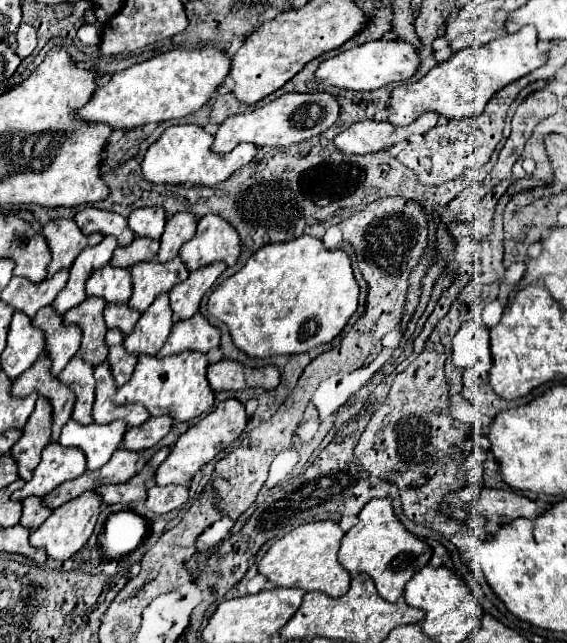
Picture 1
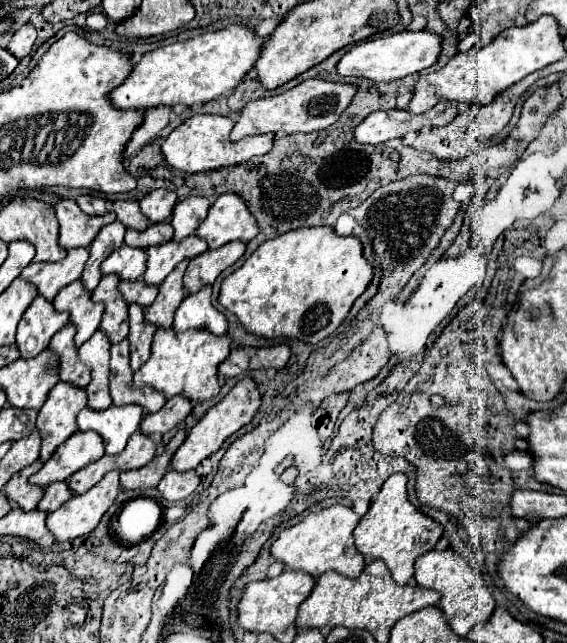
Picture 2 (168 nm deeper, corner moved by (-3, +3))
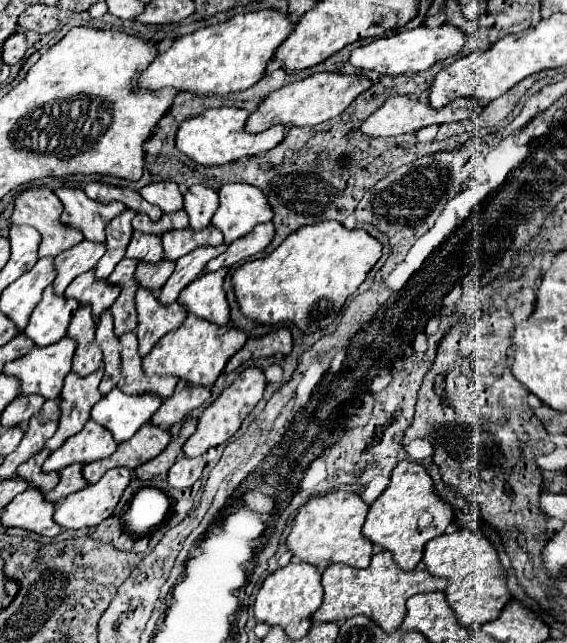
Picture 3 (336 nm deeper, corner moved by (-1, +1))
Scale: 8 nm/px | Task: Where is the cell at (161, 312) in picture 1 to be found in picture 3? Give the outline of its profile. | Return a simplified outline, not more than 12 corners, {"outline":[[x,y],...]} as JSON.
{"outline":[[202,246],[176,264],[160,290],[162,304],[174,302],[182,288],[204,272],[208,260],[226,252]]}

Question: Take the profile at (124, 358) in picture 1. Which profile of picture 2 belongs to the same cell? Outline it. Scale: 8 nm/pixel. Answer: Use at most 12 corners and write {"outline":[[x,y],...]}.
{"outline":[[138,304],[128,308],[130,368],[150,358],[156,326],[144,324]]}

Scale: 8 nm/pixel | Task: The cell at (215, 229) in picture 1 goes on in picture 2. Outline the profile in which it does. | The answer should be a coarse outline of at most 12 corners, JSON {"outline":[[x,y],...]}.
{"outline":[[238,194],[220,196],[196,236],[216,250],[250,242],[256,220]]}

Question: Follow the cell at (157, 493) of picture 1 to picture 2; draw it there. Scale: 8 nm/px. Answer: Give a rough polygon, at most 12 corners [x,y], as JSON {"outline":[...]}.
{"outline":[[170,470],[160,480],[164,500],[188,498],[200,484],[194,470]]}

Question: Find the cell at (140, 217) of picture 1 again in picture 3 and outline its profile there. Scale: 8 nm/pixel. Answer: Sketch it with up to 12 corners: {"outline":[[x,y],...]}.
{"outline":[[156,182],[142,198],[170,214],[182,208],[176,182]]}

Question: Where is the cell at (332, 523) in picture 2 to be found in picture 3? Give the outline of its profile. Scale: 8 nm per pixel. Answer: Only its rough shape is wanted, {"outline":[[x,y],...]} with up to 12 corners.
{"outline":[[336,490],[302,506],[286,538],[296,560],[366,568],[368,504]]}

